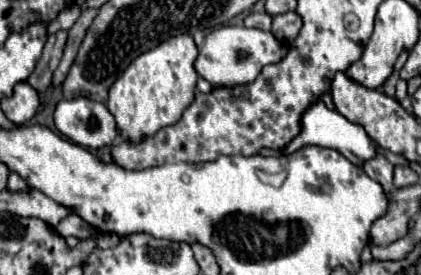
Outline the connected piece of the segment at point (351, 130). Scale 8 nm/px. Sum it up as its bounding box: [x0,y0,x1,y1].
[284,101,378,165]

